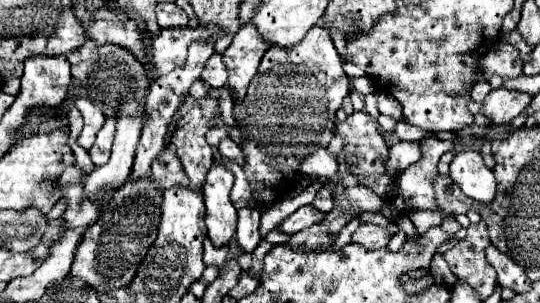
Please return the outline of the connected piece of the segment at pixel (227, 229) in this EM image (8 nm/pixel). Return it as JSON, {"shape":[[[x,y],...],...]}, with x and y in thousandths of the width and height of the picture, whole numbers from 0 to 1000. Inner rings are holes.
{"shape":[[[400,545],[385,564],[378,604],[378,670],[381,670],[381,749],[385,782],[396,815],[415,815],[430,795],[437,769],[437,683],[426,670],[426,624],[433,604],[433,578]]]}

